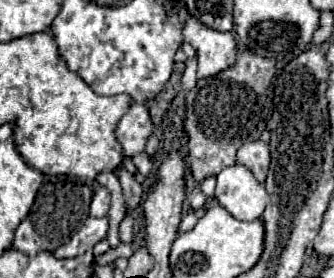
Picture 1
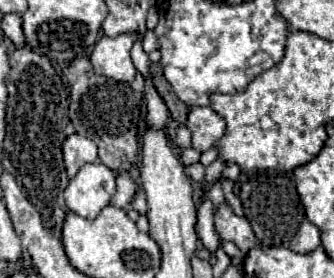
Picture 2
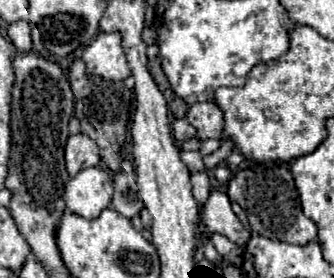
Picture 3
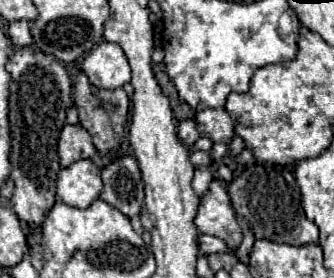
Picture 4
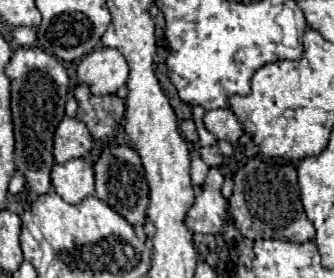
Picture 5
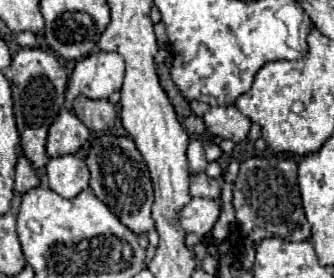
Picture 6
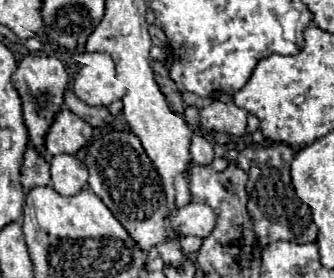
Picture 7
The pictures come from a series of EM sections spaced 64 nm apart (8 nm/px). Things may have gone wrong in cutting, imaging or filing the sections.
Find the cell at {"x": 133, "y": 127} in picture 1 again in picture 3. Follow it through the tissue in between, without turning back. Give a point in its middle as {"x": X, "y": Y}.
{"x": 208, "y": 120}

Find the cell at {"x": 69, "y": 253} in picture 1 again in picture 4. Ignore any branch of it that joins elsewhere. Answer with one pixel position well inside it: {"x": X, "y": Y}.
{"x": 216, "y": 217}

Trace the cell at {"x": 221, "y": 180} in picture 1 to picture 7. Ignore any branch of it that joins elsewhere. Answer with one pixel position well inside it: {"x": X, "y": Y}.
{"x": 69, "y": 174}

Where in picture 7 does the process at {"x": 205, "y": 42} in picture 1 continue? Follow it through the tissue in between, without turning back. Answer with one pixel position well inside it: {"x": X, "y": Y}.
{"x": 99, "y": 83}

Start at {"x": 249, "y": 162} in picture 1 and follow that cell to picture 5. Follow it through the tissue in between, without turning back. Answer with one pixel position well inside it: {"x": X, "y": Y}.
{"x": 72, "y": 140}

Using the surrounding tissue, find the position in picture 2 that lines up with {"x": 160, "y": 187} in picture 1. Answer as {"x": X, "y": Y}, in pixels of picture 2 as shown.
{"x": 173, "y": 187}

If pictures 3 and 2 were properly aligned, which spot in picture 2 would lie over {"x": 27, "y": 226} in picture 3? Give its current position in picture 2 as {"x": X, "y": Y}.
{"x": 24, "y": 221}

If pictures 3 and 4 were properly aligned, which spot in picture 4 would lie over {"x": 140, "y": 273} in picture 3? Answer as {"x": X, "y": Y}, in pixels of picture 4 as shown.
{"x": 137, "y": 268}

